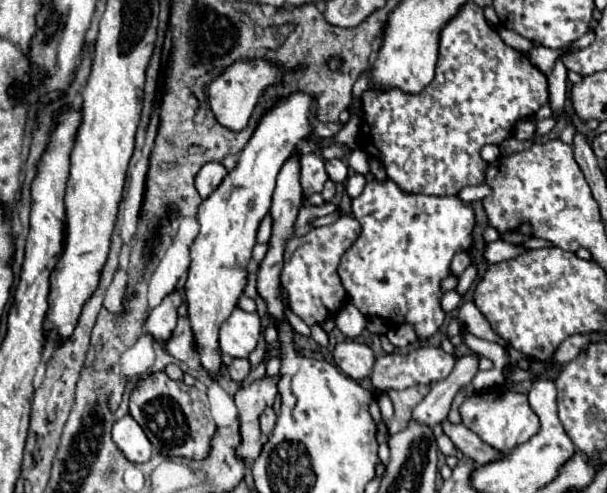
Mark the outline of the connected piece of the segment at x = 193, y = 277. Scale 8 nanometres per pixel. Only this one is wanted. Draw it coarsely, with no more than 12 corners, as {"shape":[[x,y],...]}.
{"shape":[[314,99],[270,107],[200,203],[184,285],[200,367],[238,305],[276,175],[308,137],[334,137]]}

